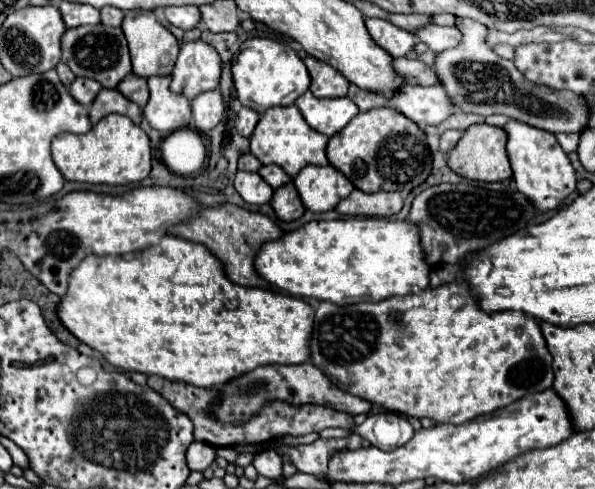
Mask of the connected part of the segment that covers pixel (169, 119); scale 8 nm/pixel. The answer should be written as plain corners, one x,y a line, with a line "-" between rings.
150,77
148,89
150,99
144,107
144,117
152,129
160,133
172,133
176,129
188,127
192,119
190,101
170,91
170,77

